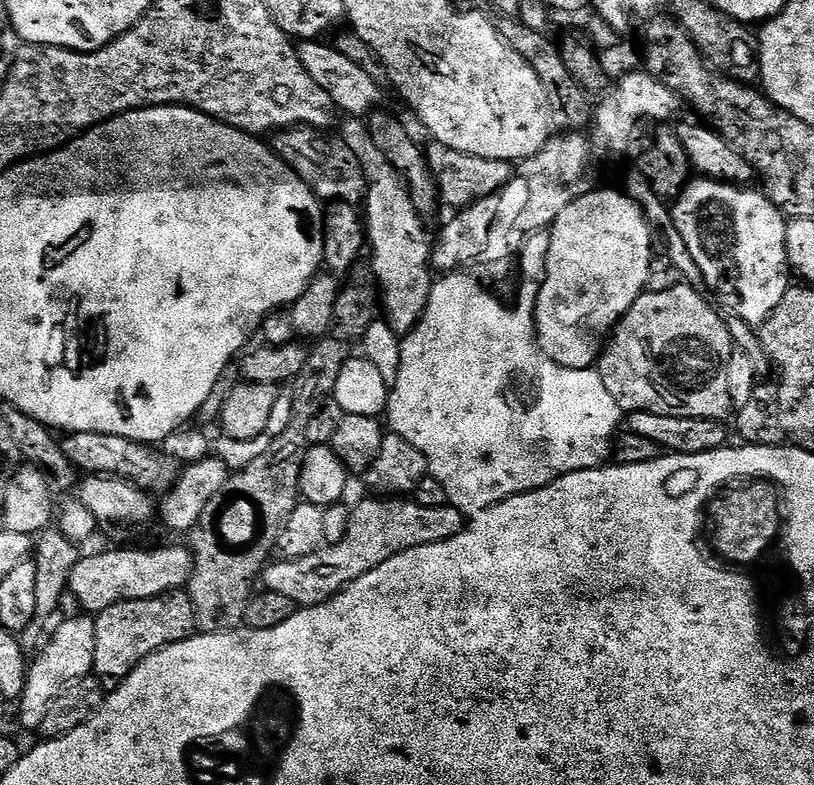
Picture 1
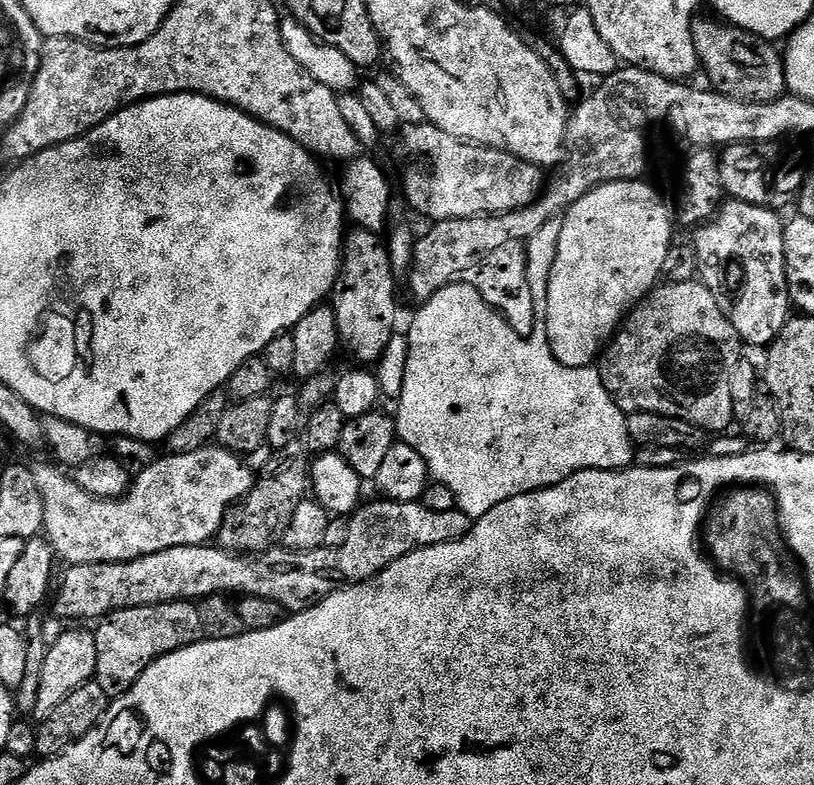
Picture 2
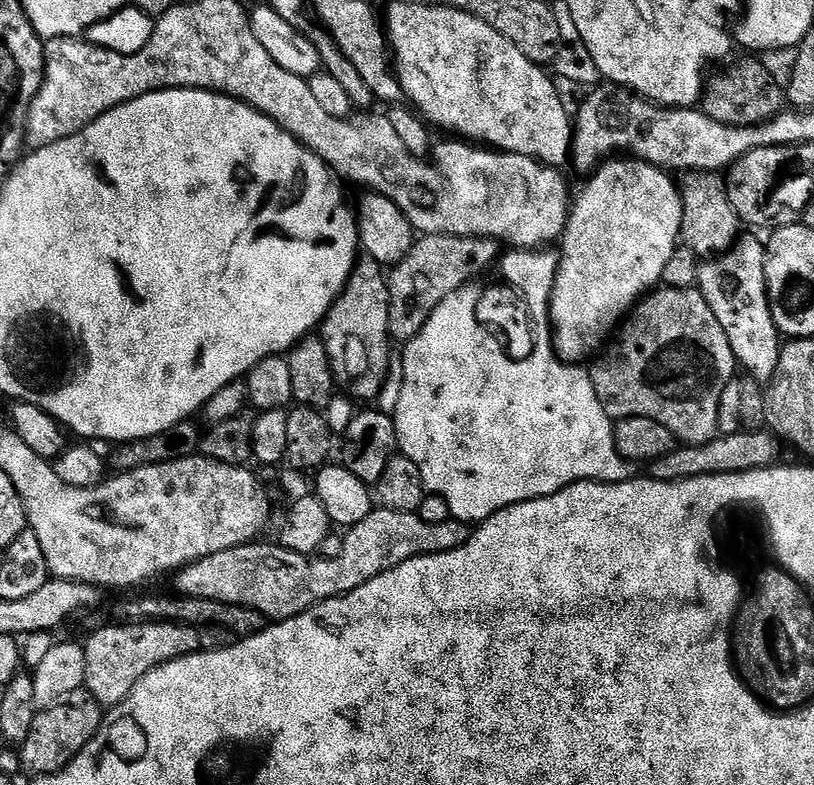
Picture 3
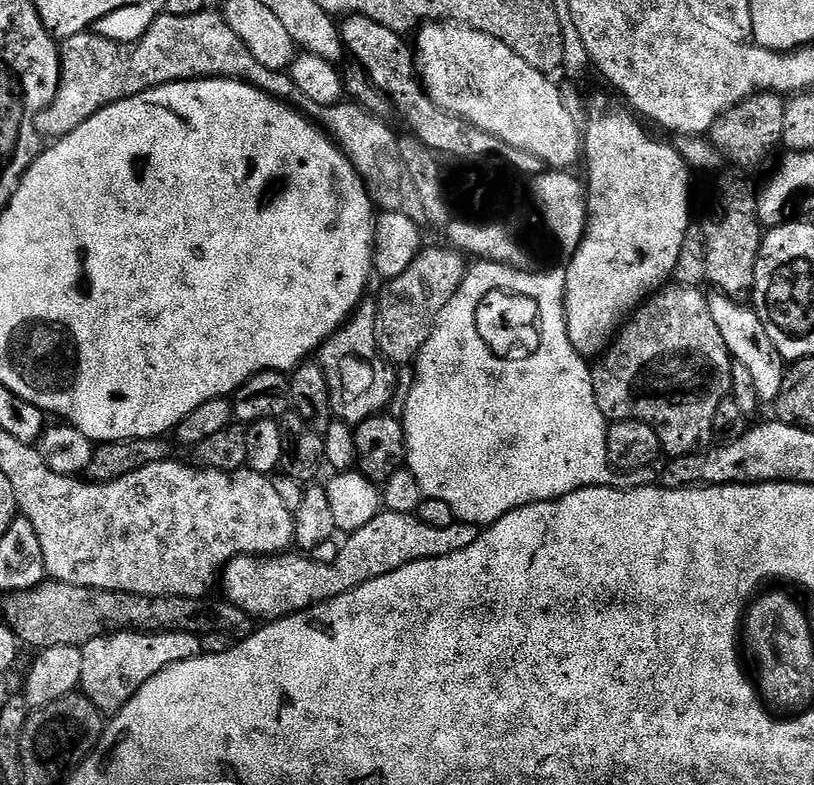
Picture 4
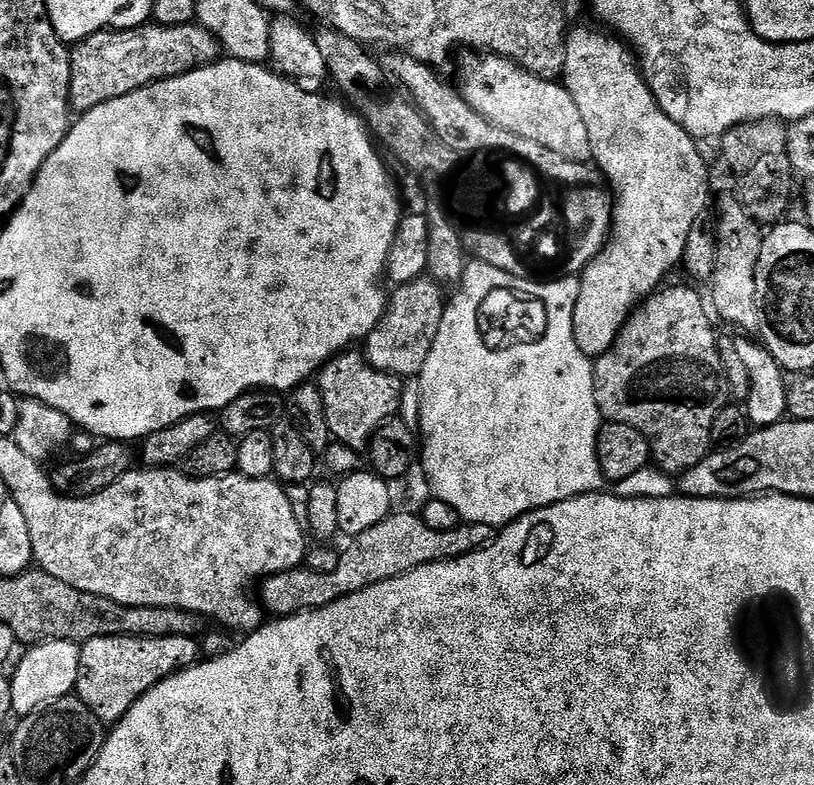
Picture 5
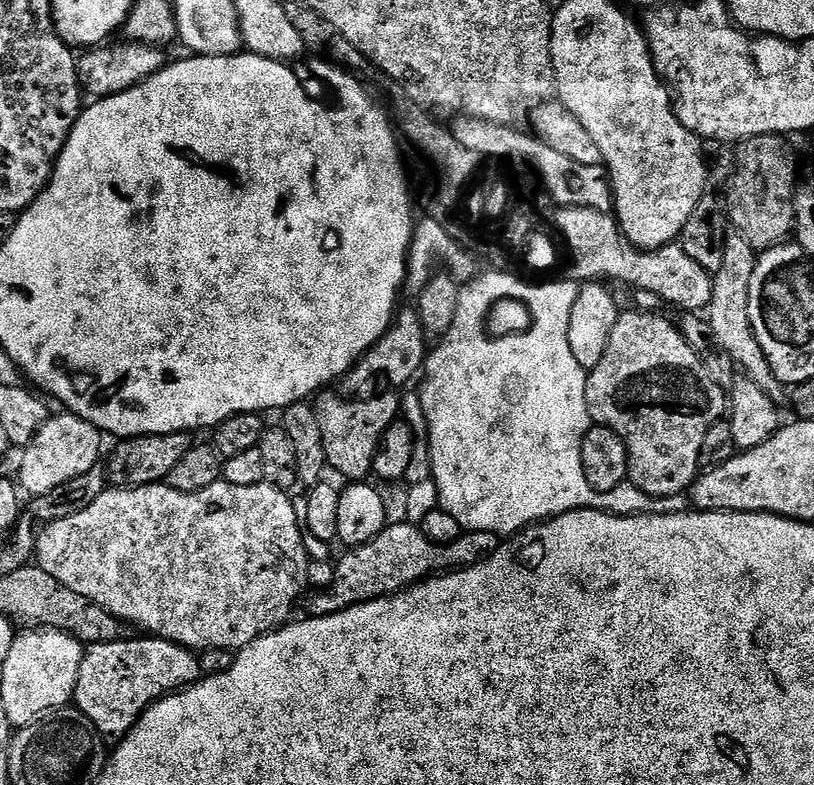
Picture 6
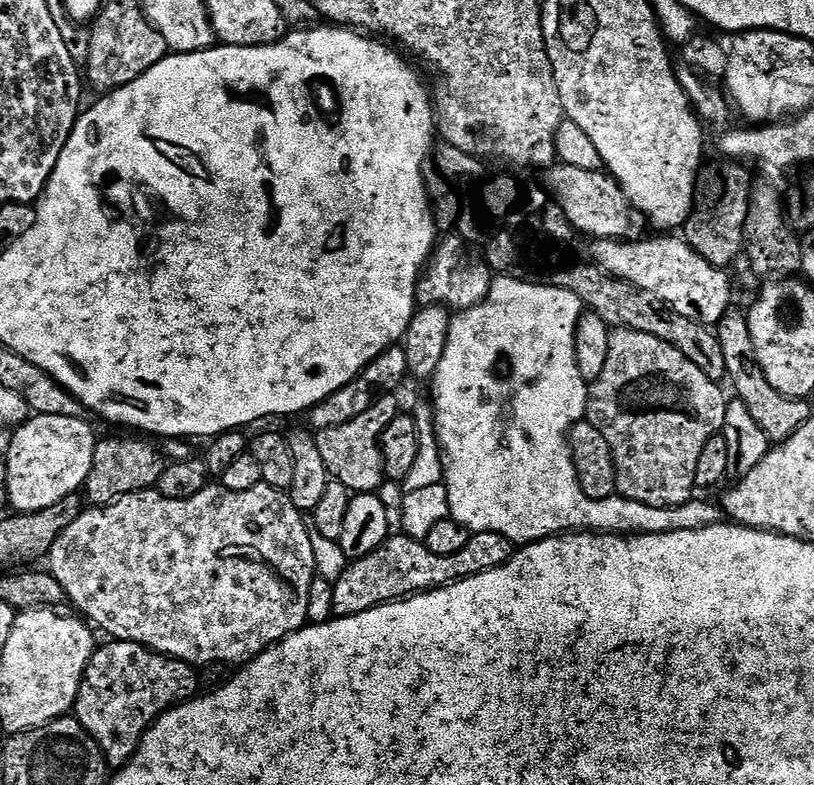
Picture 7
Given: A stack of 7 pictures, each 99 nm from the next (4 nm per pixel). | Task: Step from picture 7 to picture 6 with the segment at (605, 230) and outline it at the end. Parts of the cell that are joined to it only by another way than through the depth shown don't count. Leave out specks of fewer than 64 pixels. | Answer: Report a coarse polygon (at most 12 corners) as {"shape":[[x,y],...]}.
{"shape":[[461,116],[451,132],[476,154],[533,159],[562,207],[607,213],[603,163],[586,166],[535,135]]}

